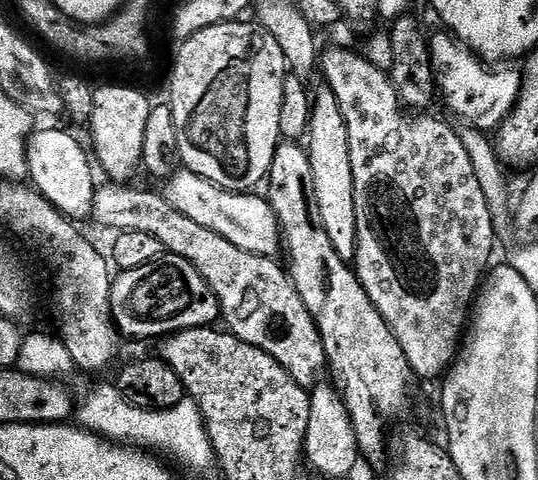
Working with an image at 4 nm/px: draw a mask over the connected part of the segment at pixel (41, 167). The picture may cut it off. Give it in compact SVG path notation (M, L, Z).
M41 127L29 137L26 150L29 163L28 179L64 216L77 222L81 222L84 216L88 217L92 213L93 199L99 187L98 181L93 181L94 161L87 148L86 152L84 146L71 133L64 132L61 128Z

